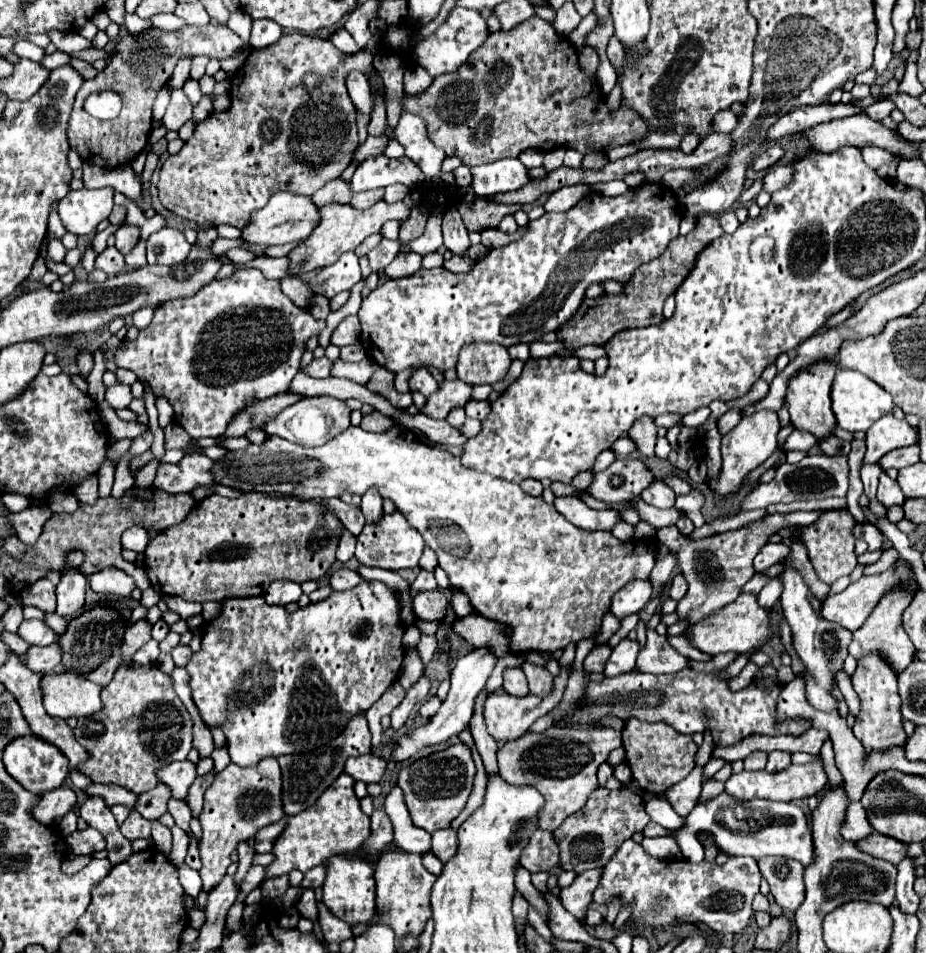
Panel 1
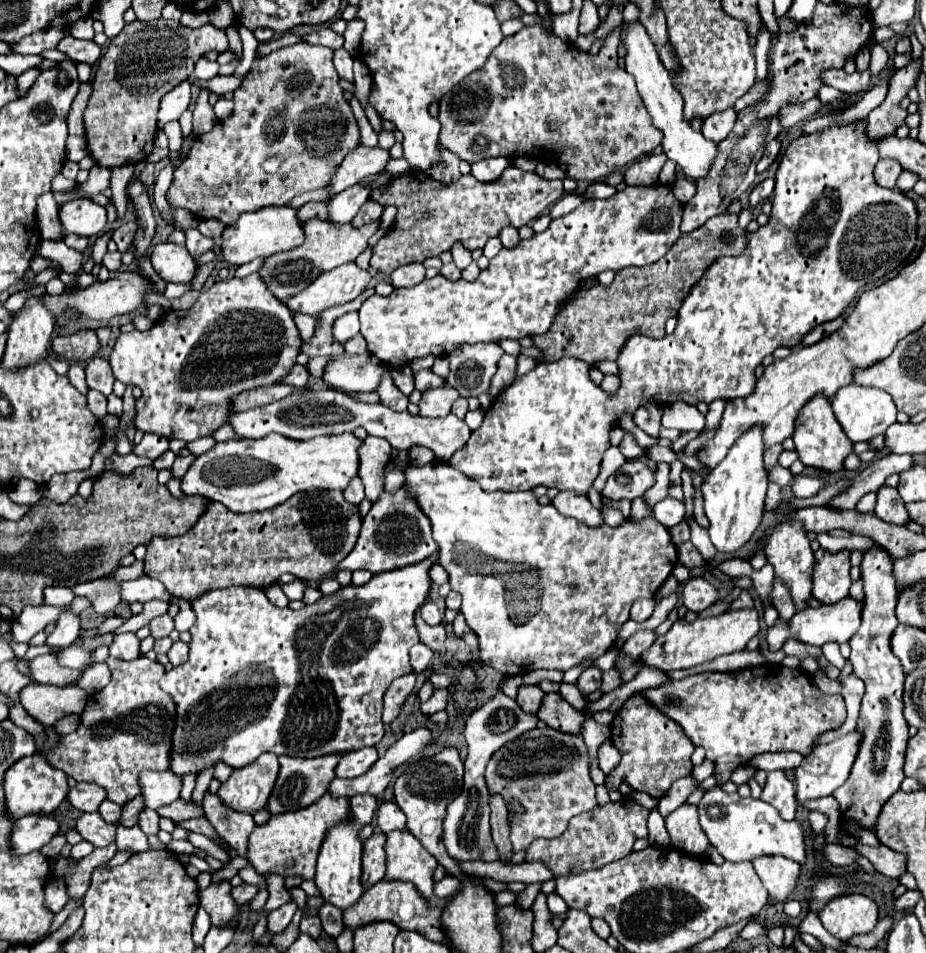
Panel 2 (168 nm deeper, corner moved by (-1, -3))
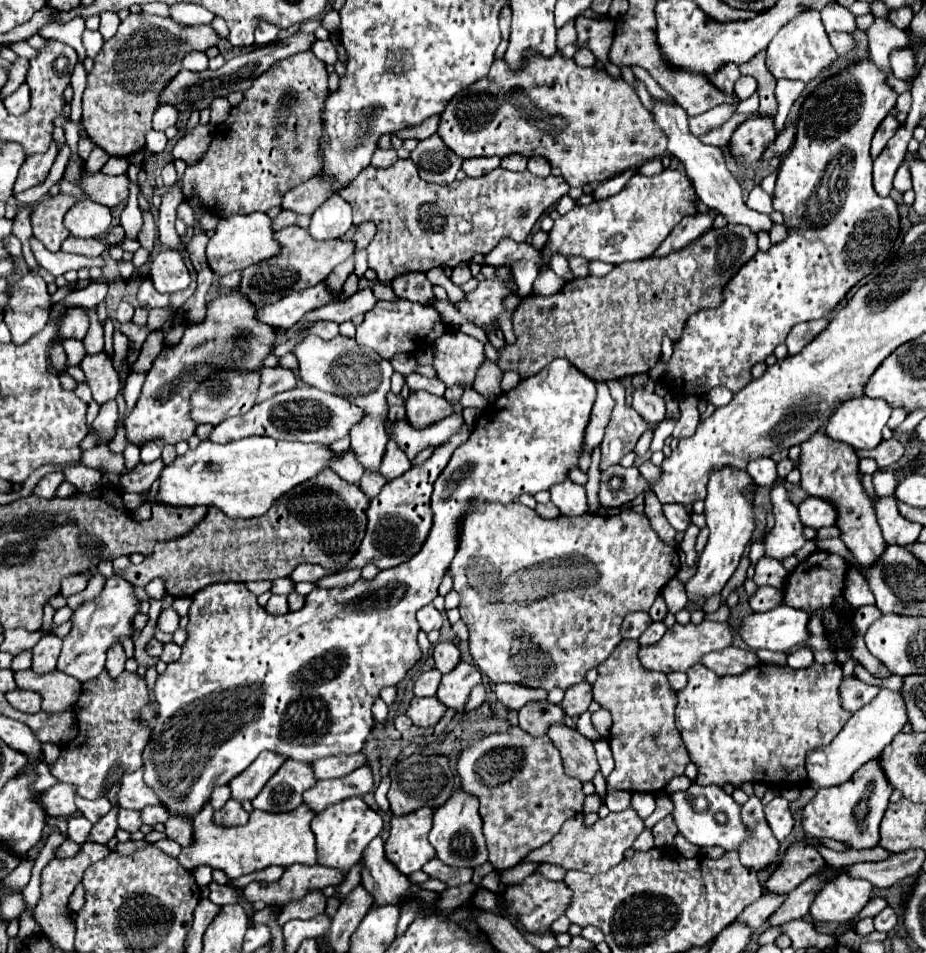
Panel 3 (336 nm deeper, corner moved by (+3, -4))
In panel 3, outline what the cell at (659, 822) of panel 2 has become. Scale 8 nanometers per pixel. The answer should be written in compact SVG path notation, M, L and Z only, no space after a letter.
M632 792L632 808L638 812L638 816L642 820L646 820L656 808L654 796L652 794L644 794L644 792Z

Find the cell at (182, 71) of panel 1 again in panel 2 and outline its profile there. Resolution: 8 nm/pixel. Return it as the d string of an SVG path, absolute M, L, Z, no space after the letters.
M184 81L178 87L174 87L174 91L166 93L162 97L160 111L158 111L158 123L160 125L178 119L188 109L188 103L190 103L190 87L192 87L190 81Z

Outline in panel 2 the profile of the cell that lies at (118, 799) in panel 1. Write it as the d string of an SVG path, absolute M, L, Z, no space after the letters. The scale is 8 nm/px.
M76 783L66 799L80 811L98 811L100 803L106 799L106 791L94 783Z

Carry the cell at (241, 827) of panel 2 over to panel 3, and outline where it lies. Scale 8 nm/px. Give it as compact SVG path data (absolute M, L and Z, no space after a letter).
M228 800L222 810L214 812L214 820L220 826L242 826L242 824L248 822L248 812L244 812L244 808L240 806L240 802Z

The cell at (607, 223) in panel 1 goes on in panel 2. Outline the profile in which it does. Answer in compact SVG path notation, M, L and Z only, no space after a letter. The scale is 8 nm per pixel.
M648 185L648 187L626 187L610 199L586 199L570 215L552 219L546 231L534 233L530 239L522 239L512 249L502 249L490 265L480 271L474 283L464 279L450 281L444 275L424 279L412 289L394 289L388 297L372 295L360 307L360 333L368 343L368 351L378 357L390 369L406 367L418 357L444 357L452 355L462 343L492 341L500 343L506 339L522 339L544 335L554 315L562 309L562 303L580 289L582 281L594 279L604 271L622 271L626 267L644 267L662 259L668 249L676 243L682 221L682 203L674 197L670 185Z

